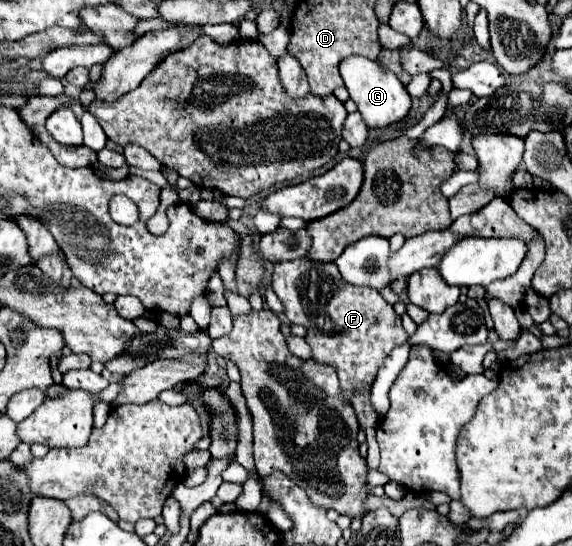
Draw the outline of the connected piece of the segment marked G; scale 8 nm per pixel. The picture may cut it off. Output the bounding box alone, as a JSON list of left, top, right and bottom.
[341,57,411,129]

